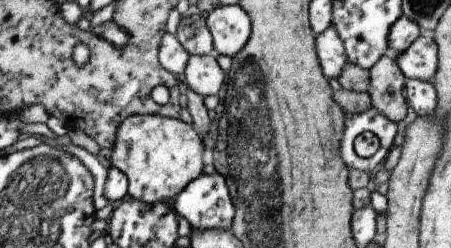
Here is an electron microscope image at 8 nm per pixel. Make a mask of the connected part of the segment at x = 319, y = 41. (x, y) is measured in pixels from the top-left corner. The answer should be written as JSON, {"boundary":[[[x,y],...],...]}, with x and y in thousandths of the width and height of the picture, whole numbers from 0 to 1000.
{"boundary":[[[738,101],[698,149],[698,206],[703,206],[703,238],[716,302],[734,315],[752,310],[752,294],[765,278],[769,230]]]}

